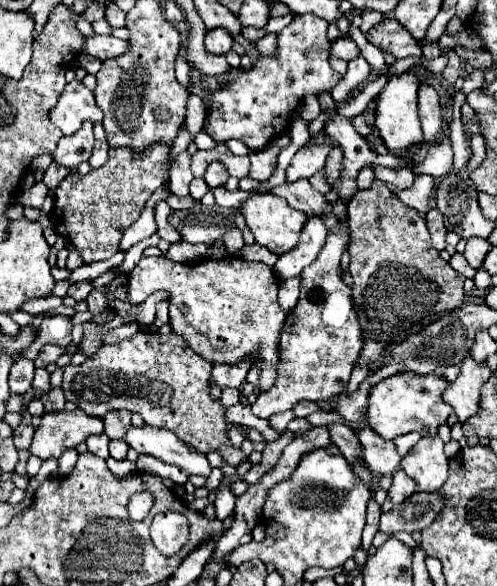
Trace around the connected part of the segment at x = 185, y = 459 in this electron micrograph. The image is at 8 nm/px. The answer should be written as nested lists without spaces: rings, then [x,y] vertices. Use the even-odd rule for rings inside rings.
[[[130,427],[124,435],[128,447],[132,447],[136,453],[152,455],[162,459],[164,463],[178,465],[180,469],[186,469],[190,475],[204,475],[208,477],[212,467],[208,465],[206,457],[178,441],[174,433],[168,433],[166,429],[158,427]]]

